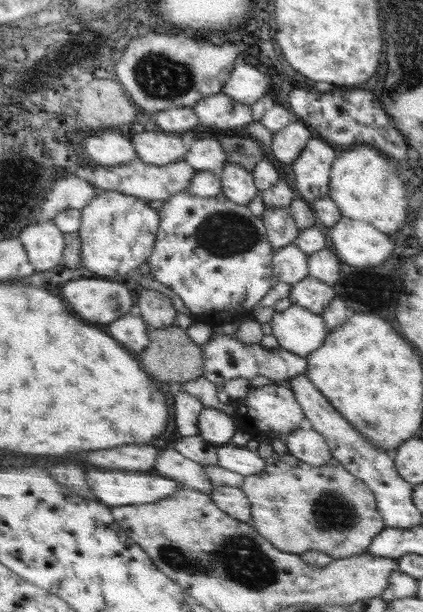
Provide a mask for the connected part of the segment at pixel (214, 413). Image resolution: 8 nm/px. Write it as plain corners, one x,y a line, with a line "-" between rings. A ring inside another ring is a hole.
205,406
199,420
199,428
201,428
201,436
207,442
215,446
225,446
231,442
233,434
239,432
241,424
233,420
233,416
227,416
225,412
221,412
221,408

